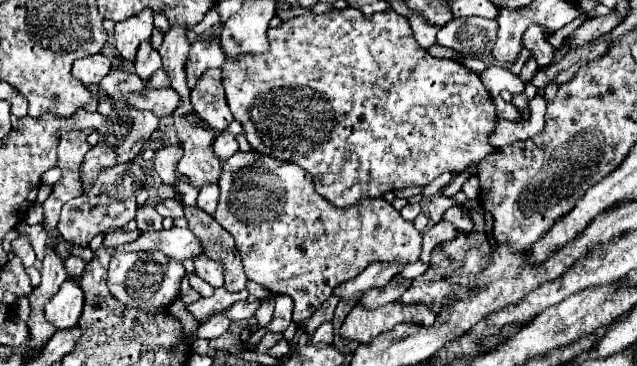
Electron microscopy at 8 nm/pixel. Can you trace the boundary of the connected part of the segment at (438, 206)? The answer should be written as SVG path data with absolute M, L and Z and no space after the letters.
M443 194L433 196L431 202L429 202L429 218L431 218L433 222L441 222L443 212L449 210L449 208L453 208L453 206L455 206L455 200L453 200L453 198L443 196Z

